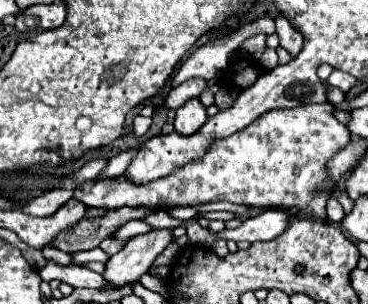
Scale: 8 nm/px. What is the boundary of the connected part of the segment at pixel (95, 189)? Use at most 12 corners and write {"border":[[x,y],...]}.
{"border":[[331,103],[271,109],[169,177],[91,179],[87,207],[295,207],[329,221]]}

